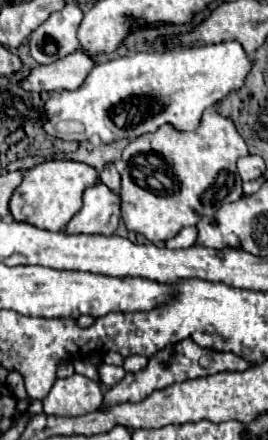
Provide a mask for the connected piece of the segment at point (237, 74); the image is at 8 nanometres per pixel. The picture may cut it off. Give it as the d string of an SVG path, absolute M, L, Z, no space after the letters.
M236 41L204 45L204 47L174 47L174 51L164 51L164 53L156 53L156 51L128 53L120 59L94 65L94 69L86 75L84 83L76 91L52 93L44 103L46 121L42 127L52 137L64 141L78 141L78 143L88 141L94 135L98 135L102 143L112 143L118 139L130 141L144 133L156 131L164 123L172 123L178 131L192 131L200 125L206 107L222 101L230 91L242 87L250 67L252 67L250 57Z

